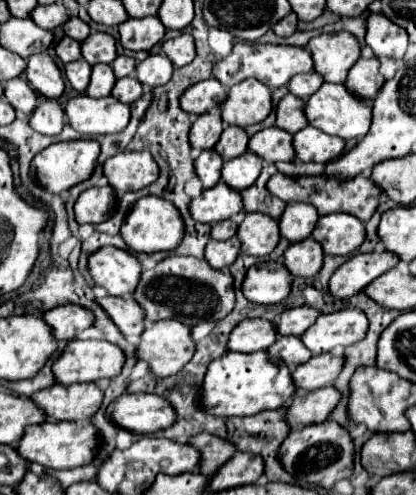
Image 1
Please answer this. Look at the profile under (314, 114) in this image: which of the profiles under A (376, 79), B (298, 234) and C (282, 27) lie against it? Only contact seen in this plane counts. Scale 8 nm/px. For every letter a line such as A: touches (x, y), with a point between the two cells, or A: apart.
A: touches (354, 96)
B: apart
C: apart

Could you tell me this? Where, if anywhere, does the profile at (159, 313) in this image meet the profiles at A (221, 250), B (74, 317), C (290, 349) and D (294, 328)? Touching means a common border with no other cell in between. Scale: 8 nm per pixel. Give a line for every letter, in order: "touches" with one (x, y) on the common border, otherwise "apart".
A: touches (211, 266)
B: apart
C: apart
D: apart

